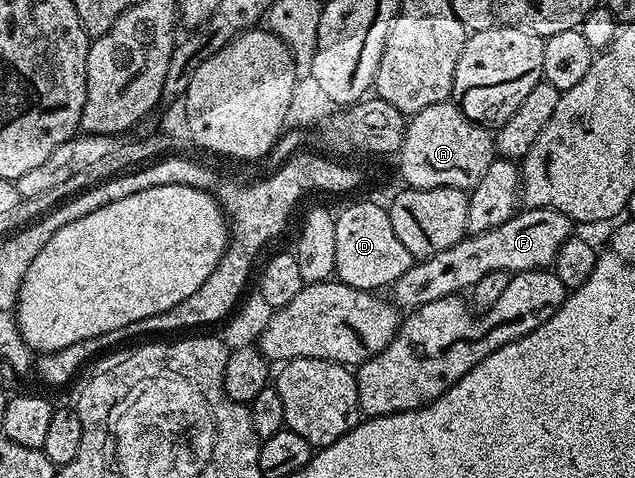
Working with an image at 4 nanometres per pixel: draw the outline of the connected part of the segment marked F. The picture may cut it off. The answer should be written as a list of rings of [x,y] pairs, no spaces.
[[[520,209],[497,228],[465,237],[453,244],[453,248],[437,252],[437,256],[412,261],[409,272],[405,272],[405,276],[398,278],[389,287],[390,297],[396,307],[410,312],[415,307],[424,306],[433,300],[459,296],[470,291],[471,287],[477,284],[477,280],[489,276],[489,272],[503,270],[514,276],[524,274],[527,270],[550,267],[561,244],[565,244],[565,240],[572,237],[571,229],[571,219],[556,210]]]

